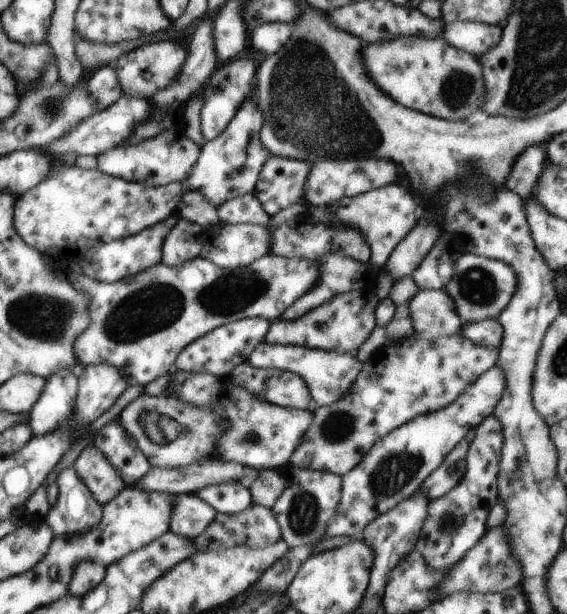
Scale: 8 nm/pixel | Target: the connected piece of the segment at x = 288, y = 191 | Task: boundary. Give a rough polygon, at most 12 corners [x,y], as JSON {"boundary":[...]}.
{"boundary":[[267,157],[254,195],[270,216],[306,204],[314,162]]}

